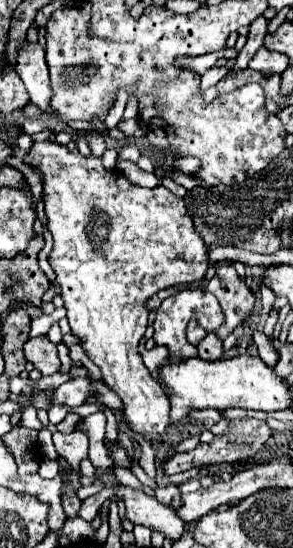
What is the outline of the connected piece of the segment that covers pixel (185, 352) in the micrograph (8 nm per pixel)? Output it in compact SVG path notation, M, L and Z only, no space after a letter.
M194 288L194 290L182 290L182 292L176 292L172 296L168 296L160 308L158 308L158 314L156 314L156 320L154 320L154 342L158 346L166 346L168 348L168 360L176 362L176 360L188 360L188 358L196 358L198 356L198 350L196 346L192 346L188 340L186 340L186 326L188 326L188 320L190 318L198 318L200 326L202 328L212 328L212 332L222 324L224 320L224 312L218 304L218 300L206 292L206 290L200 290L200 288Z

